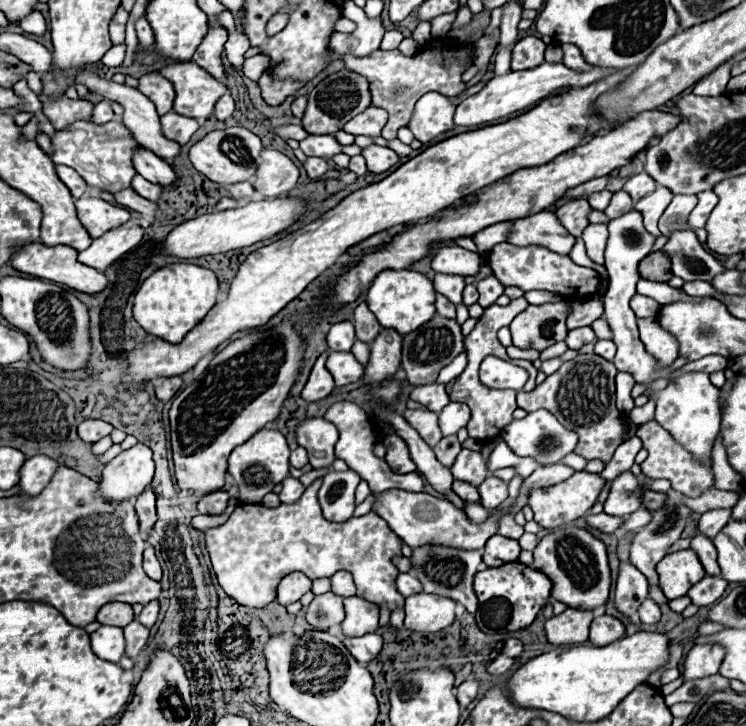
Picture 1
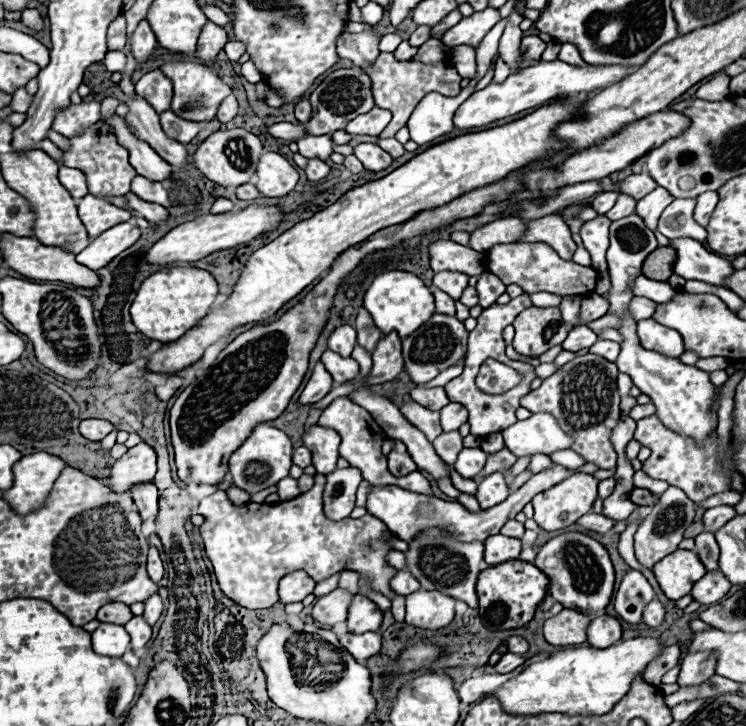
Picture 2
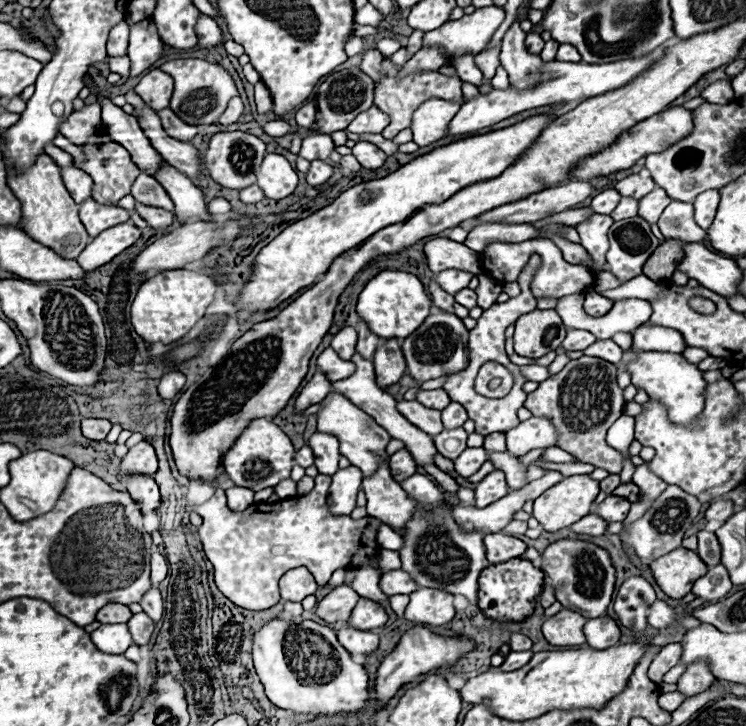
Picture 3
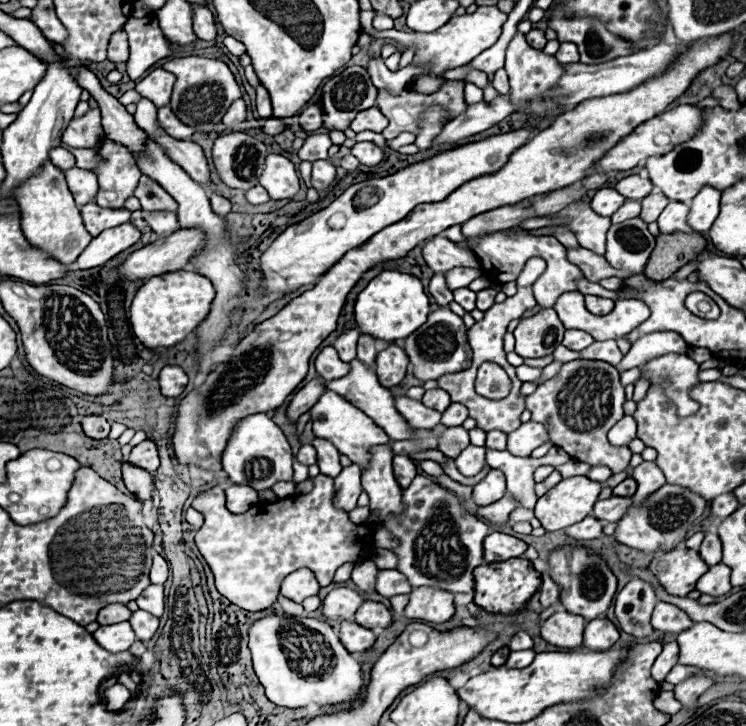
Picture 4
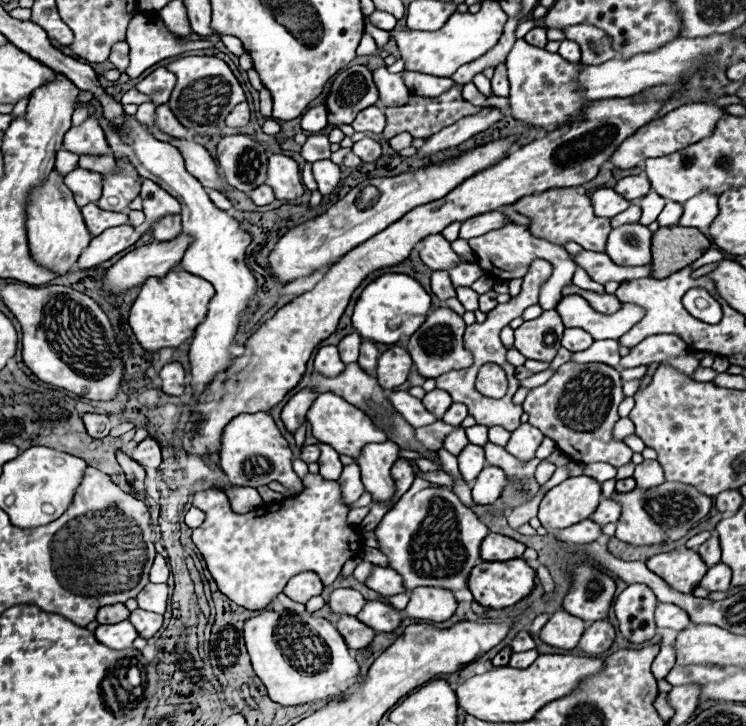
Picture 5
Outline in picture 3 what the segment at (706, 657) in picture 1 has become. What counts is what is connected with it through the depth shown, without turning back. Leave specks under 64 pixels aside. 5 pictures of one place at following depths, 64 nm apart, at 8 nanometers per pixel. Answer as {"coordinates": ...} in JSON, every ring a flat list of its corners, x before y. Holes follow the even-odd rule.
{"coordinates":[[702,662,688,664,686,674,682,674,678,682,678,692,682,692,686,698,692,698,700,694,702,690,708,690,716,678,710,674,710,668]]}

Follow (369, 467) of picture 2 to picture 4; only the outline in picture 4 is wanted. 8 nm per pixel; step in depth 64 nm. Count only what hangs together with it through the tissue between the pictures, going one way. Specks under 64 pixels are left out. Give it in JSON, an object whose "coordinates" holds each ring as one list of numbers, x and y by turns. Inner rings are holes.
{"coordinates":[[330,390,324,392,322,398,310,408,310,416,314,422,316,438,330,440,338,448,340,454,348,456,354,464,358,464,362,468,366,468,366,462,368,462,366,450,370,450,370,446,386,444,390,441,384,430,372,422,372,418,368,418,362,410,358,410,348,400,344,400,342,396,334,394],[416,476,403,491,403,503,408,513,383,522,392,538,398,540,398,546,392,548,398,556,396,570,406,574,412,588,438,586,450,592,474,592,472,570,486,562,482,558,482,542,490,534,490,528,462,510,456,494,424,476]]}

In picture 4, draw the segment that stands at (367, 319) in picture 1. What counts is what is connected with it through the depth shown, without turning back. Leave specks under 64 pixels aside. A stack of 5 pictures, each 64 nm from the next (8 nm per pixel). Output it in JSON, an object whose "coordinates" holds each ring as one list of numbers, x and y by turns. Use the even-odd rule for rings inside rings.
{"coordinates":[[362,334,360,336,360,342,358,342,358,360,362,360,364,364,368,364,368,366,374,366,374,362,376,362,376,348,374,348,374,338,370,338,370,336,366,336,366,334]]}

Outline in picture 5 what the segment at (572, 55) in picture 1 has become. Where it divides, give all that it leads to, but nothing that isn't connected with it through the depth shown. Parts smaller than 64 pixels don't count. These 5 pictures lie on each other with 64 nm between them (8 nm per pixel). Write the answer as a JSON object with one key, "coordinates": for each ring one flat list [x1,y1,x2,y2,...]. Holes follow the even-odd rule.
{"coordinates":[[564,40,564,42,560,44,558,54,560,54,562,58,566,58,568,62,580,62,580,46,578,46,576,42,572,42,572,40]]}

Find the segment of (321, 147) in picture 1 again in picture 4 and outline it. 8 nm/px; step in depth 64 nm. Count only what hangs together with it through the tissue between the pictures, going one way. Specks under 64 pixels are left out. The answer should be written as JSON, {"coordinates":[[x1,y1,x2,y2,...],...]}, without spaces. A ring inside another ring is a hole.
{"coordinates":[[312,134,306,138,304,146,298,150,298,156,308,162,316,160,326,160,328,158,328,148,332,146,328,134]]}

